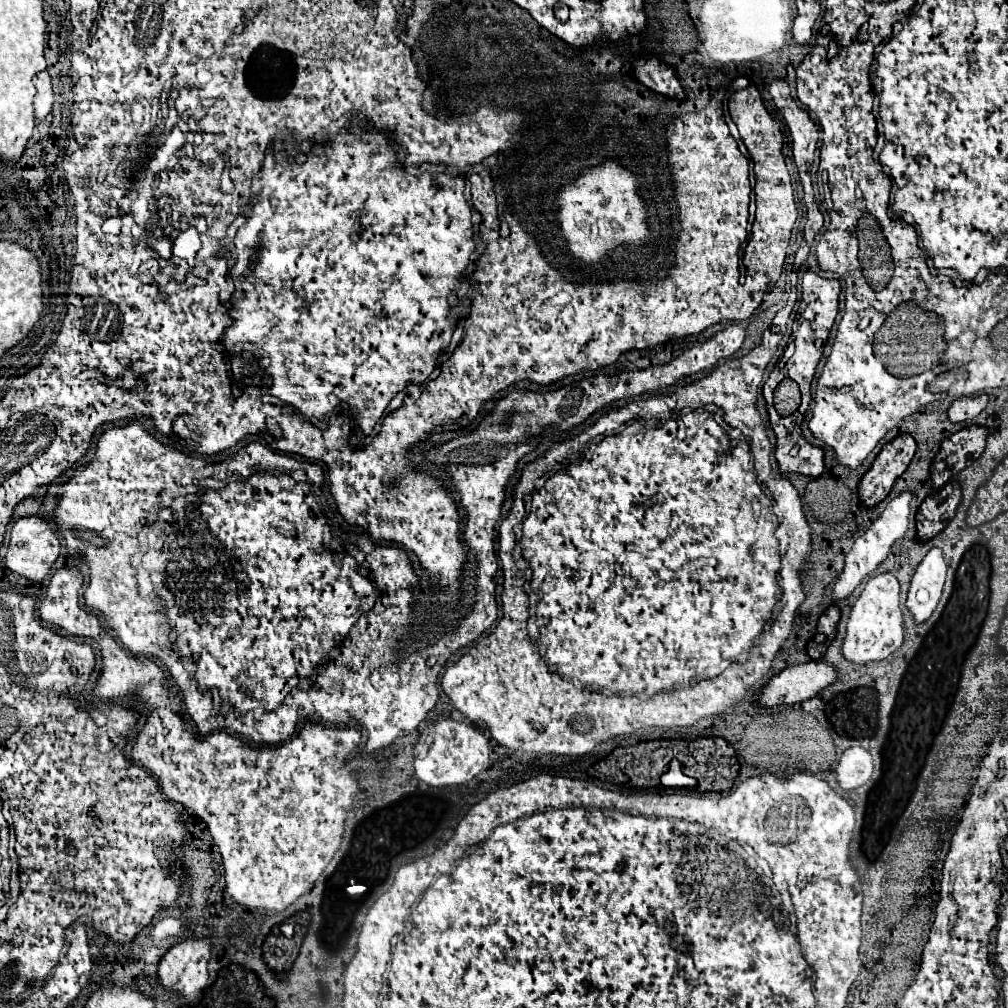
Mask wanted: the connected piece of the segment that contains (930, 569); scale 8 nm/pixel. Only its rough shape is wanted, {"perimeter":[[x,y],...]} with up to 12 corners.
{"perimeter":[[933,547],[919,563],[907,595],[915,623],[937,607],[947,563]]}

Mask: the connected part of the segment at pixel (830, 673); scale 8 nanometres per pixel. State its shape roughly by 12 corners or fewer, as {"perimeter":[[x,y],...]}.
{"perimeter":[[809,661],[783,669],[761,691],[765,707],[817,697],[837,667]]}

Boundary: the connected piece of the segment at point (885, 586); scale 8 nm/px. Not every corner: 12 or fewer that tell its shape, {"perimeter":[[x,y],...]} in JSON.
{"perimeter":[[873,575],[853,605],[843,655],[879,661],[903,645],[899,579]]}

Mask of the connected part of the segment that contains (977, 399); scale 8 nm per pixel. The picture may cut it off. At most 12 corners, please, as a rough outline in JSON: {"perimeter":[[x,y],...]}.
{"perimeter":[[989,395],[961,397],[947,415],[953,423],[975,419]]}

